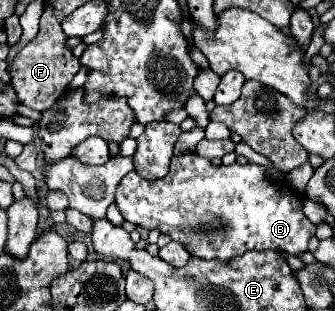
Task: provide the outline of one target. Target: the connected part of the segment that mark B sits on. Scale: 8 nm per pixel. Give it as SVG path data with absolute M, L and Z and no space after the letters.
M194 152L174 156L170 172L160 180L144 180L134 170L116 190L116 206L124 220L146 230L170 234L192 256L232 260L246 250L280 250L300 256L308 250L316 226L302 212L302 196L284 182L272 182L264 166L214 166Z

